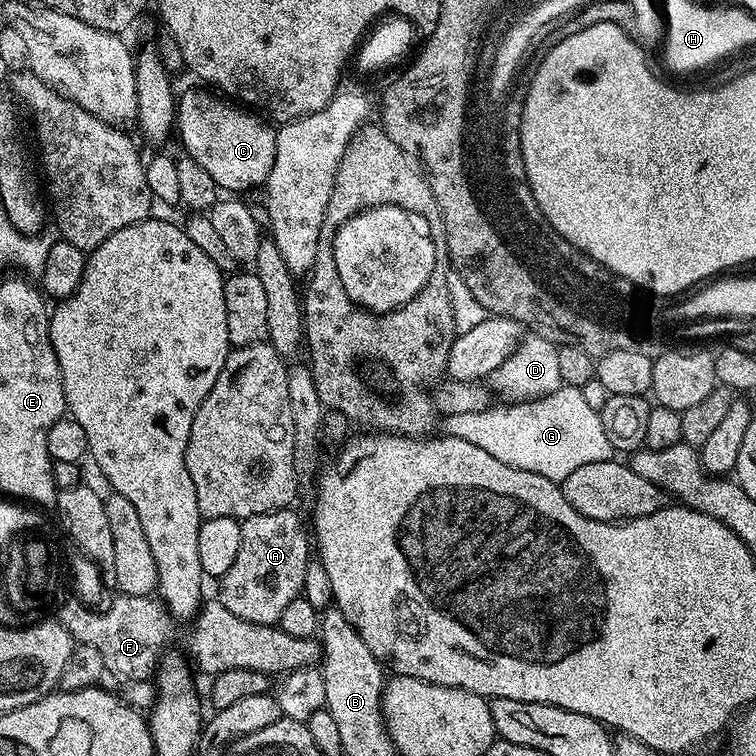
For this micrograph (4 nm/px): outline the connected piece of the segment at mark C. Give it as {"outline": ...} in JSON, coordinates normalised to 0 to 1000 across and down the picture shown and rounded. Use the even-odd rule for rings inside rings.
{"outline":[[[265,116],[255,122],[239,120],[235,127],[231,173],[235,180],[238,175],[238,185],[243,189],[245,198],[270,226],[266,229],[274,237],[282,238],[287,249],[298,255],[323,257],[317,254],[327,249],[343,250],[362,220],[366,171],[345,157],[337,147],[313,140],[306,131],[284,120]]]}

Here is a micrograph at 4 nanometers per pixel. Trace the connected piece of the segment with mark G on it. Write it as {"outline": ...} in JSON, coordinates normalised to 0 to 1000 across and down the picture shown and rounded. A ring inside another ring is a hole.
{"outline":[[[745,509],[722,525],[680,532],[672,537],[648,537],[643,544],[586,550],[582,556],[583,573],[636,591],[659,611],[714,626],[739,640],[766,616],[813,604],[813,593],[796,566],[794,546],[779,538],[769,513]]]}

